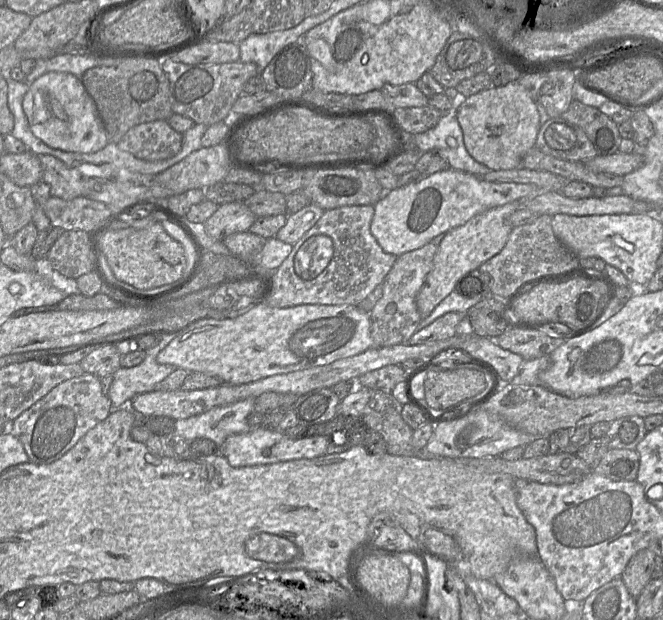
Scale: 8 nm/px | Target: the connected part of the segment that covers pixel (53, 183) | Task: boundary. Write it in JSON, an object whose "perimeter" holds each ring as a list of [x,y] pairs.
{"perimeter":[[[42,154],[38,158],[42,167],[42,180],[49,184],[51,196],[69,200],[78,196],[88,197],[96,191],[98,179],[68,167],[52,155]]]}

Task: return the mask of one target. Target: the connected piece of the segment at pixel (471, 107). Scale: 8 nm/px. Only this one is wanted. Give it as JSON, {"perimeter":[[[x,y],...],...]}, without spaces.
{"perimeter":[[[509,82],[500,87],[482,90],[464,101],[459,100],[456,117],[463,132],[468,153],[479,163],[491,170],[511,170],[521,166],[526,153],[536,146],[540,124],[537,106],[528,91],[519,82]]]}

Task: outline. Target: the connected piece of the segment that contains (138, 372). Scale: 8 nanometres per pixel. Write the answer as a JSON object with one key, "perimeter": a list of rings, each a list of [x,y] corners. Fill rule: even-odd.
{"perimeter":[[[177,332],[161,334],[159,341],[148,348],[146,357],[137,366],[125,368],[120,367],[113,374],[113,382],[108,391],[114,409],[132,408],[133,398],[141,393],[155,390],[155,386],[167,378],[176,366],[171,364],[160,364],[157,361],[159,352],[164,349],[177,335]]]}

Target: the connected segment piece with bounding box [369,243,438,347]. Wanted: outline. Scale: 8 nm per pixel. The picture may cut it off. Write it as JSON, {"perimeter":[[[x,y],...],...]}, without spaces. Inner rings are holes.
{"perimeter":[[[428,243],[397,257],[383,281],[382,296],[369,313],[373,347],[408,344],[409,339],[418,331],[418,324],[422,318],[416,306],[416,296],[432,267],[437,249],[435,244]]]}

